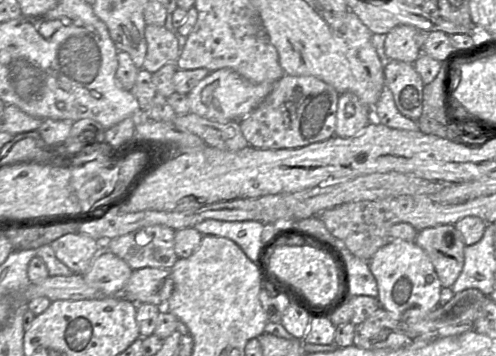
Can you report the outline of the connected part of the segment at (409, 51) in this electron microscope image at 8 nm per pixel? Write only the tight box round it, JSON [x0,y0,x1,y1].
[384,25,422,64]

